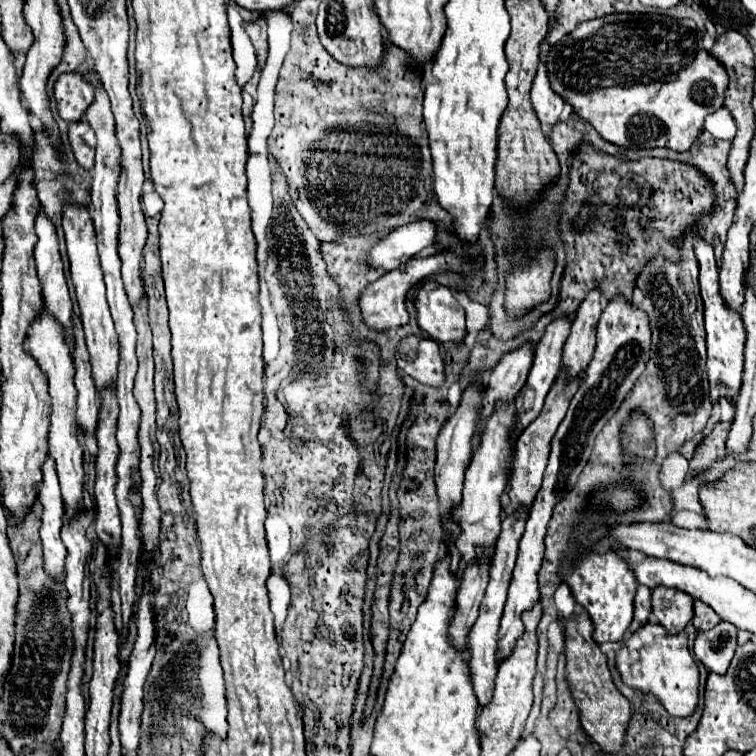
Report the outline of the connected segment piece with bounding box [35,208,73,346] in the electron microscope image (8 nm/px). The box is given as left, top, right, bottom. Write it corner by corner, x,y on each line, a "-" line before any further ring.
43,208
37,212
35,232
39,236
35,244
35,262
37,272
43,288
43,302
45,308
63,324
67,332
67,344
71,346
71,296
67,290
67,280
63,274
63,262
59,256
59,240
51,218
45,214

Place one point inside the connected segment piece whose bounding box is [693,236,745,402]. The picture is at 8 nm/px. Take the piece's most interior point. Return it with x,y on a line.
725,335

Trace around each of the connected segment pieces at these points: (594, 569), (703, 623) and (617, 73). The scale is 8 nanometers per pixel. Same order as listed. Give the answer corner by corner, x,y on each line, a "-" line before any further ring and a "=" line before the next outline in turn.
607,552
603,556
587,554
587,556
583,556
583,560
577,568
573,568
571,560
567,560
567,564
563,568
563,580
573,590
575,600
587,610
587,614
595,626
595,630
593,630
595,642
597,644
619,642
625,636
625,632
633,620
633,598
635,598
635,588
637,588
635,576
627,568
623,558
617,556
615,552
=
695,600
693,624
695,624
697,630
705,632
705,630
709,630
709,628
715,628
715,624
719,624
719,622
721,622
721,618
719,618
719,614
717,614
711,606
707,606
707,604
=
659,12
611,14
611,16
603,16
603,18
595,18
595,20
587,20
587,22
579,24
573,32
563,36
555,46
549,48
549,52
547,52
547,76
551,80
553,92
557,96
561,96
563,102
569,102
573,106
573,112
577,112
583,120
587,120
601,134
603,140
607,140
615,146
623,146
623,148
671,148
675,152
685,152
687,148
691,148
691,144
697,140
697,136
703,128
703,120
723,106
725,88
729,84
727,72
723,72
723,66
705,48
701,48
699,28
695,28
695,24
691,20
685,22
685,20
679,20
679,18
673,18
667,14
659,14

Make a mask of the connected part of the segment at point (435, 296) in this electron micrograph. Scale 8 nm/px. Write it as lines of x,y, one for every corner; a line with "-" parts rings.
427,280
417,288
413,302
419,328
435,342
461,342
465,338
465,310
447,286

